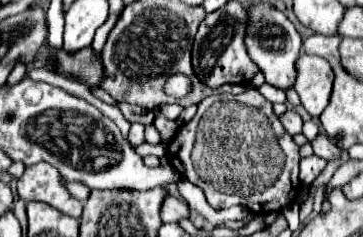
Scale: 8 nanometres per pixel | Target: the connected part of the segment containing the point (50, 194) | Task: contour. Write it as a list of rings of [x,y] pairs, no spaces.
[[[37,163],[27,167],[25,173],[19,177],[17,193],[23,201],[47,203],[73,219],[79,219],[83,211],[81,201],[65,189],[61,173],[49,163]]]

